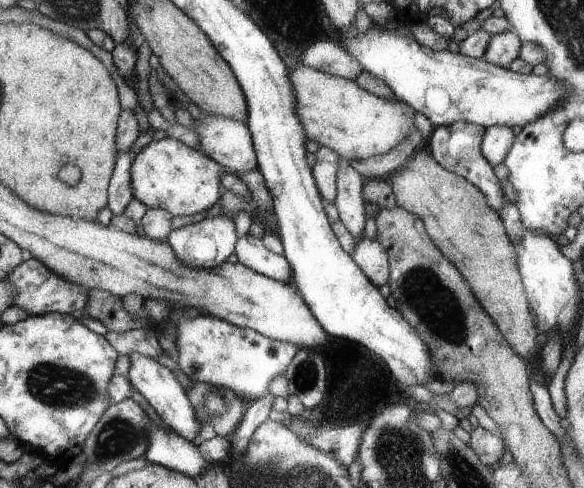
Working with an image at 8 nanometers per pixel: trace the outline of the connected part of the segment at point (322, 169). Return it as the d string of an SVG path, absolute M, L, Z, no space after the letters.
M320 146L319 151L315 154L317 162L312 169L317 186L325 201L334 203L336 199L336 178L341 157L333 149L326 146Z

